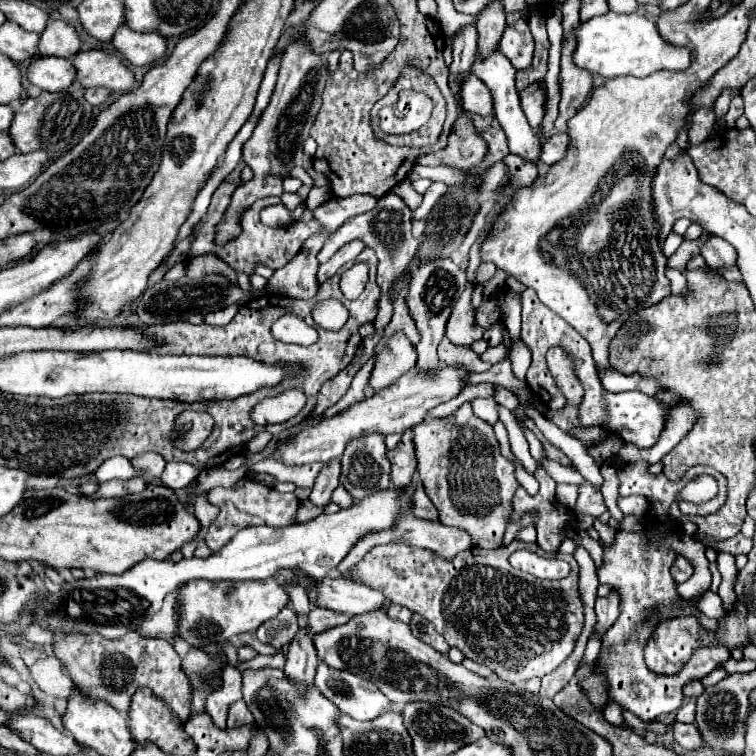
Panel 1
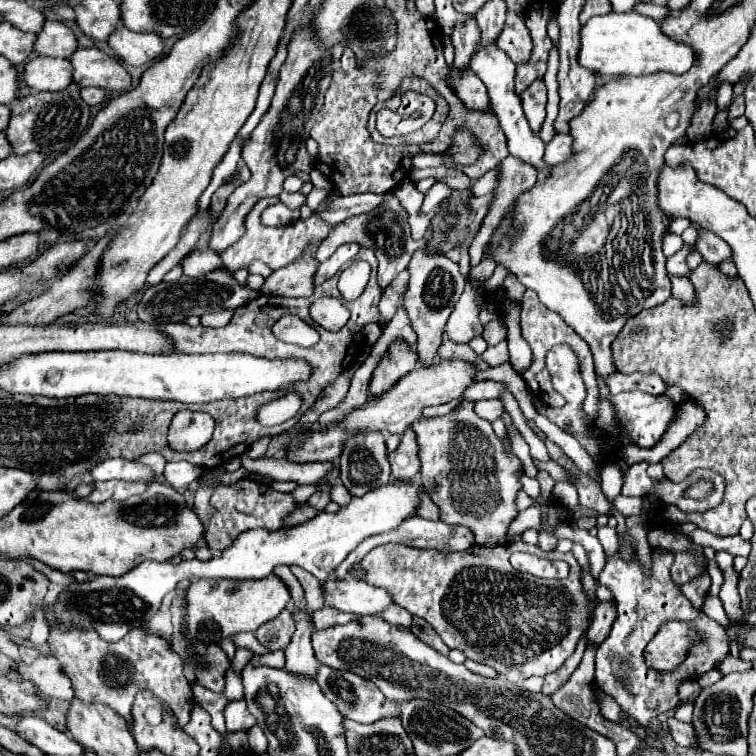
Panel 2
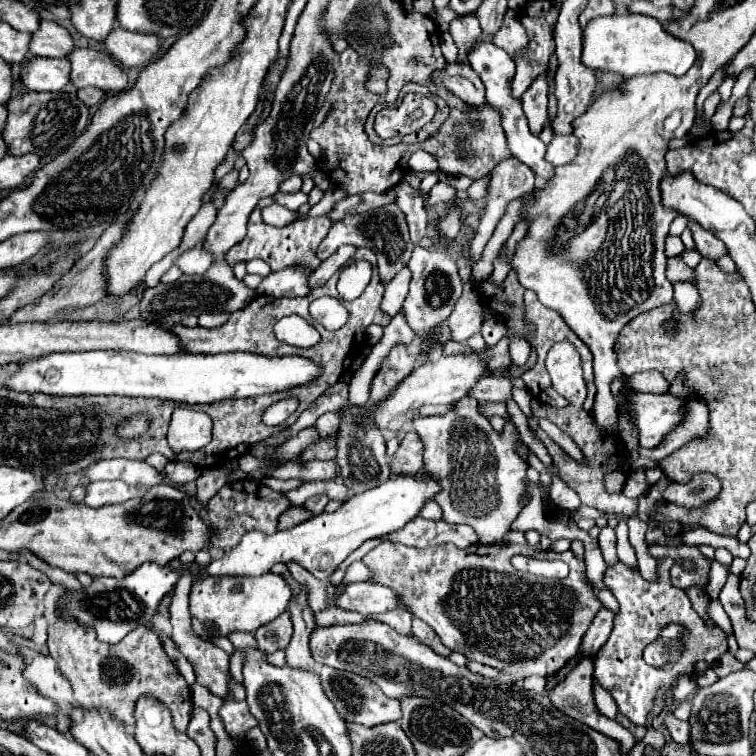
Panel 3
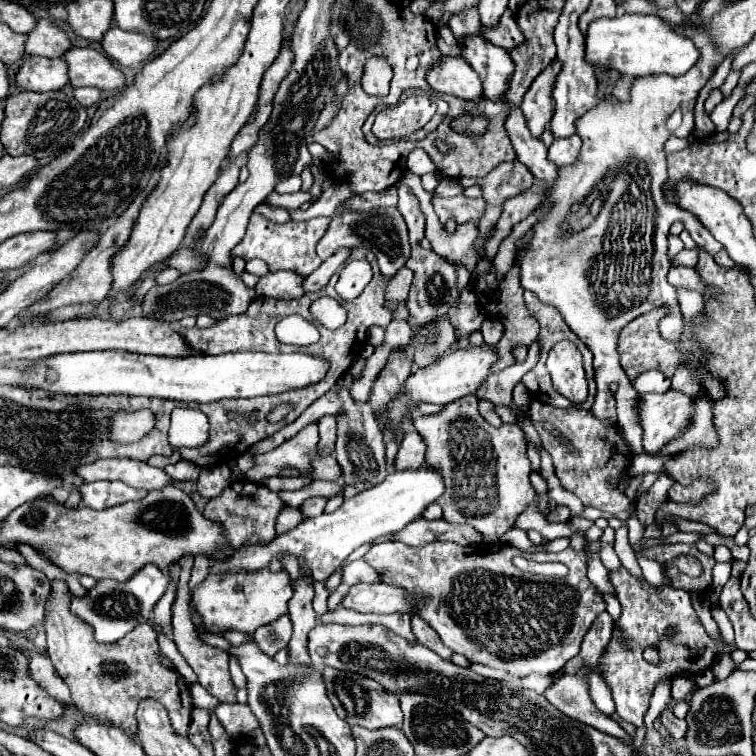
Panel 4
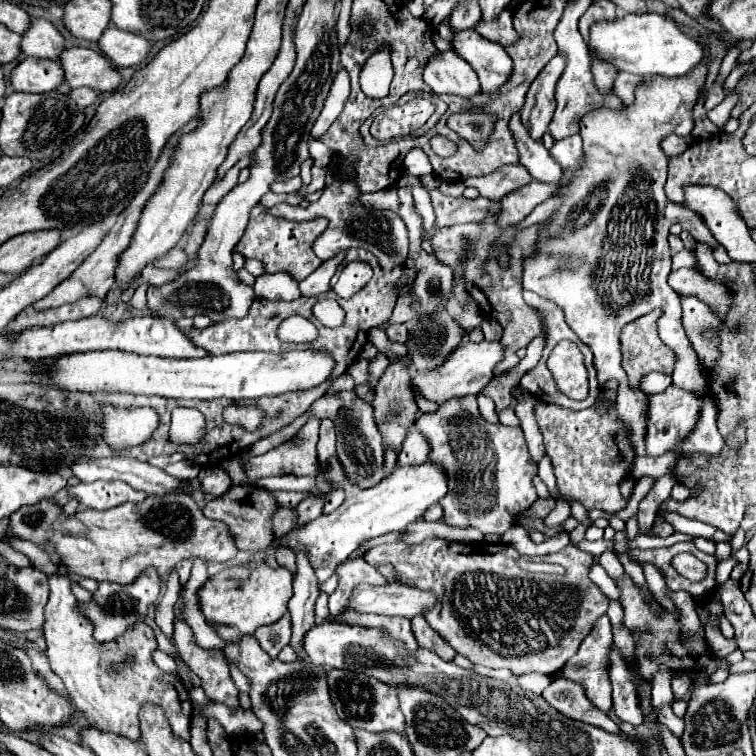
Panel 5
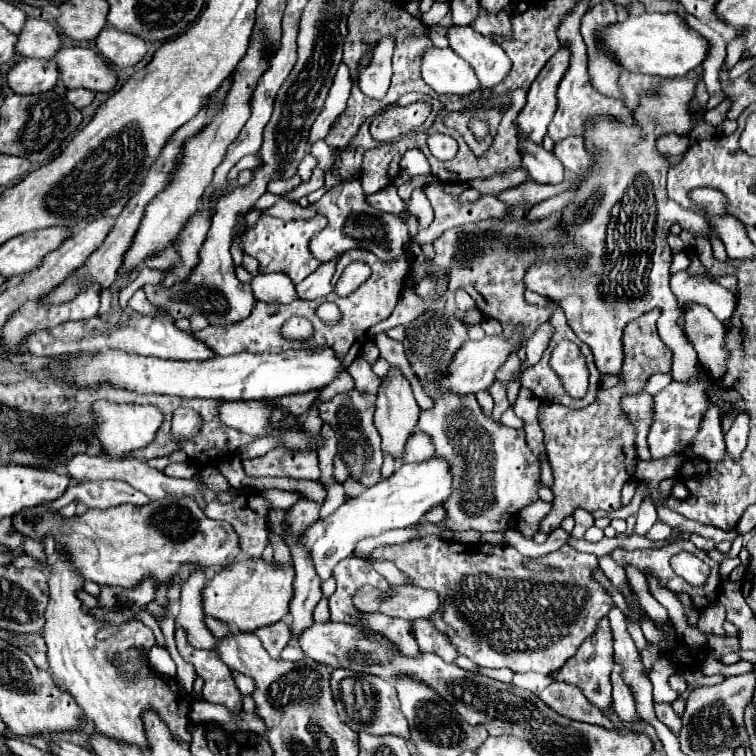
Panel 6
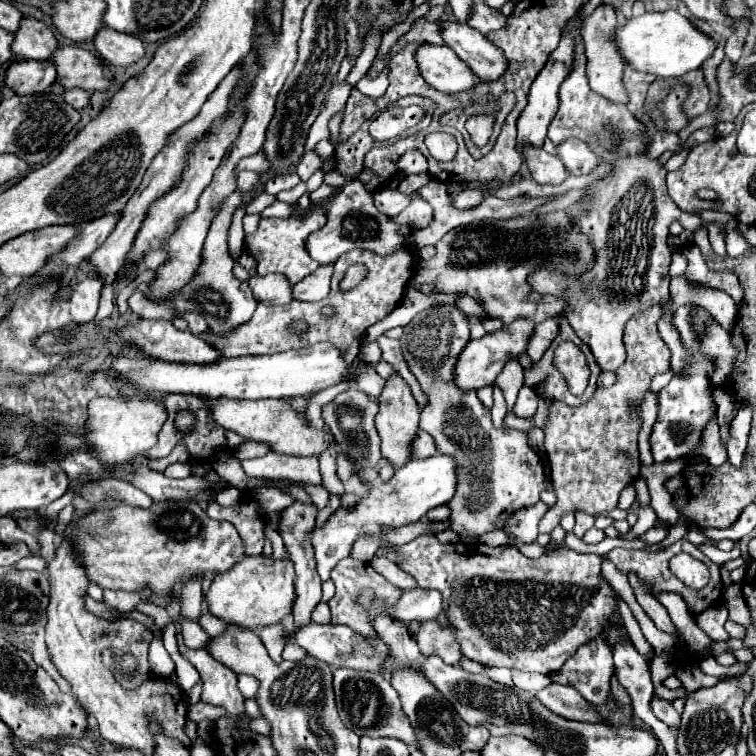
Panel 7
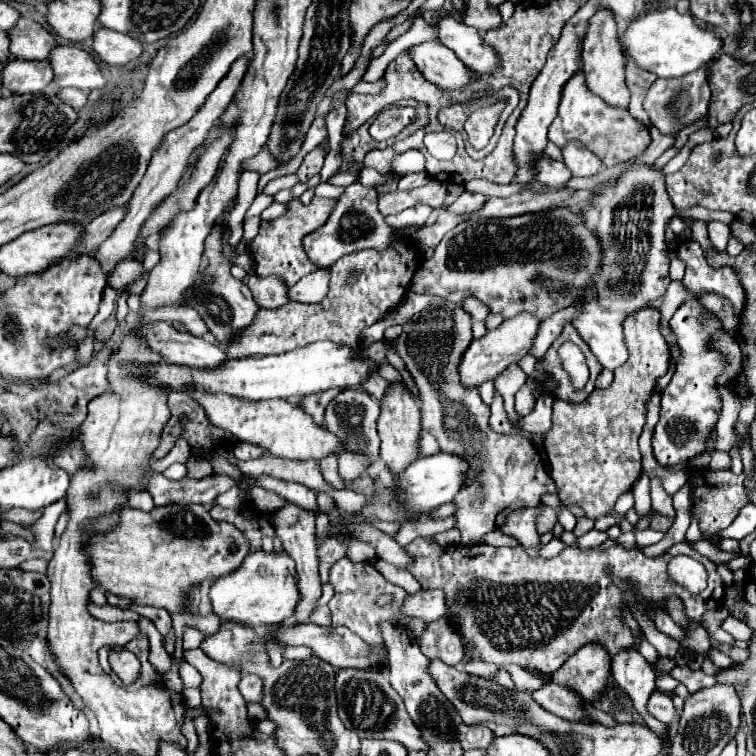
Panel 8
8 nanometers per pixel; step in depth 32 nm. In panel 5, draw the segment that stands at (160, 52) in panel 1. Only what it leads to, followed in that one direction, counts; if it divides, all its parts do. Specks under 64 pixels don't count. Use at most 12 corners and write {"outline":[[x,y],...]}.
{"outline":[[112,26],[98,40],[118,68],[138,66],[152,42]]}

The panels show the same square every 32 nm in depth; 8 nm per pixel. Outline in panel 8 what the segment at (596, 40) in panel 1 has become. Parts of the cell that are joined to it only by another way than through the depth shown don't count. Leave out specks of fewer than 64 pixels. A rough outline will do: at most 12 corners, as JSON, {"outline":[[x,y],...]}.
{"outline":[[674,8],[632,20],[622,50],[660,78],[704,68],[714,30]]}

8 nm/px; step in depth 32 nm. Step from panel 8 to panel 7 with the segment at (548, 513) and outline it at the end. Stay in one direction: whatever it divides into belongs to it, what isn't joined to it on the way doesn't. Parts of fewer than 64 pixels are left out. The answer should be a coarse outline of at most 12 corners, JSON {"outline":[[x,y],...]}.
{"outline":[[660,310],[626,322],[608,390],[552,402],[543,431],[564,512],[612,512],[638,477],[642,420],[628,402],[671,369]]}

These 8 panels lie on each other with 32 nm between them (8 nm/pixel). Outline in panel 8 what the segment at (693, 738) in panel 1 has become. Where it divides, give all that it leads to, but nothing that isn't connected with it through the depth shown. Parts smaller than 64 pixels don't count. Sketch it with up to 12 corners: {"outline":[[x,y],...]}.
{"outline":[[654,690],[646,708],[664,724],[678,722],[672,698]]}

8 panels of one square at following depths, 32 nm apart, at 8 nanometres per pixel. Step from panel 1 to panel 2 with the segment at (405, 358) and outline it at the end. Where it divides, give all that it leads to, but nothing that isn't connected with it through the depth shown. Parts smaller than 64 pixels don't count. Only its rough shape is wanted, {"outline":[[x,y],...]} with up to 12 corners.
{"outline":[[396,340],[370,380],[380,398],[418,366],[408,344]]}

